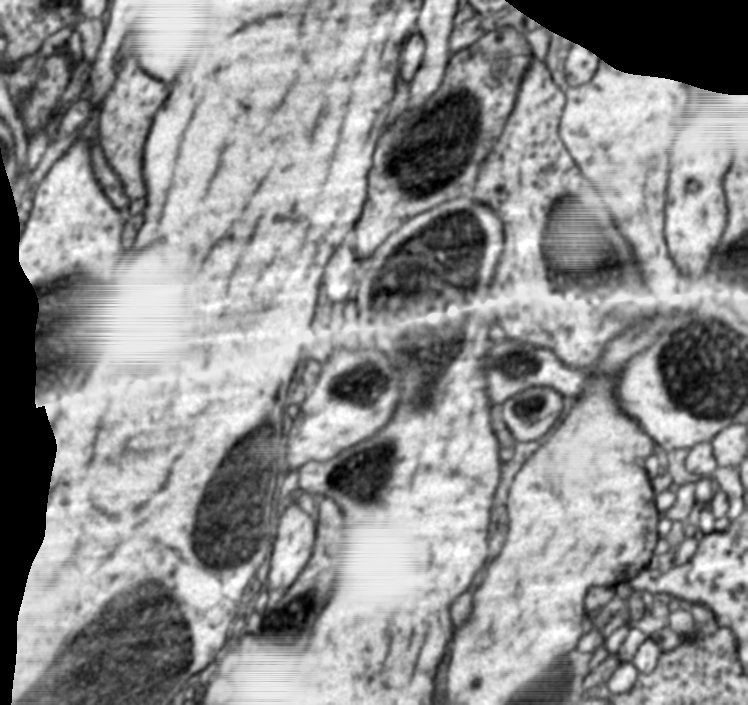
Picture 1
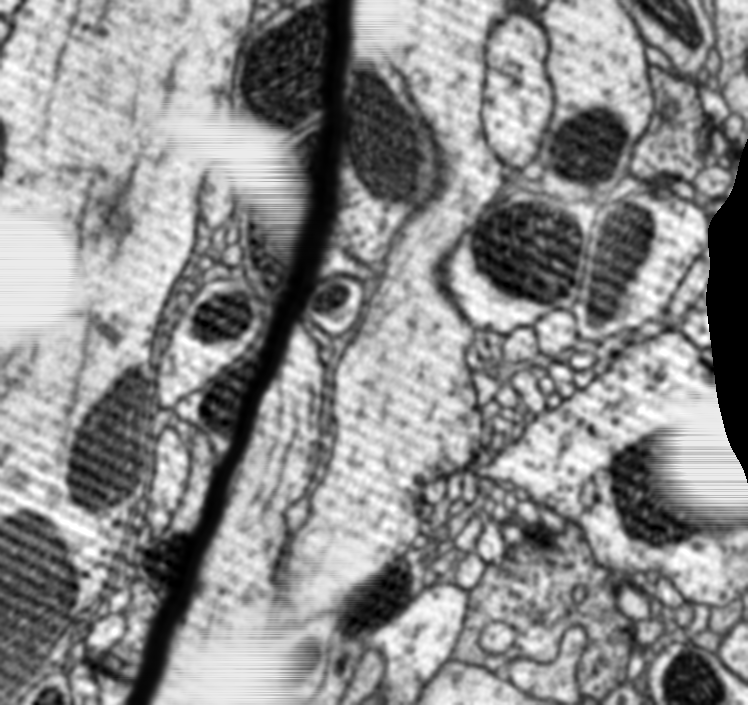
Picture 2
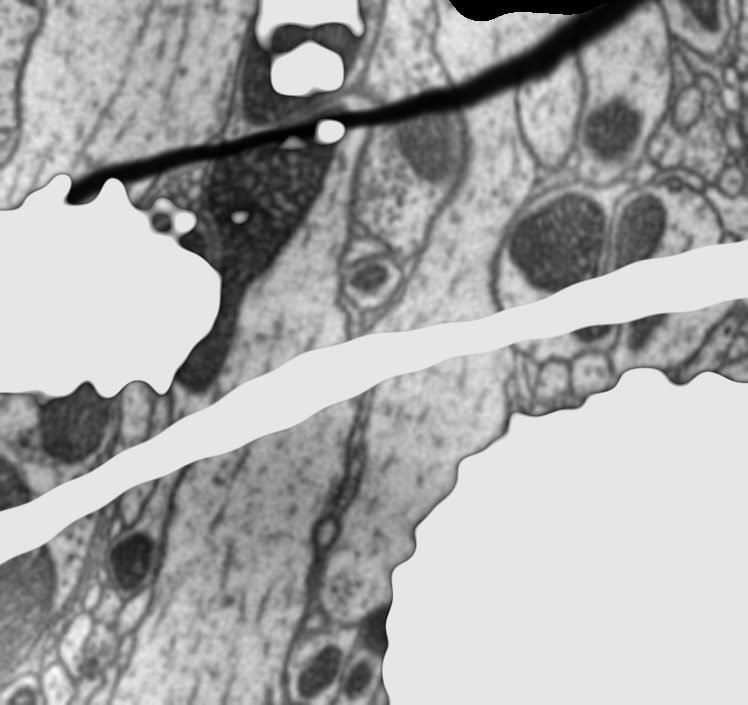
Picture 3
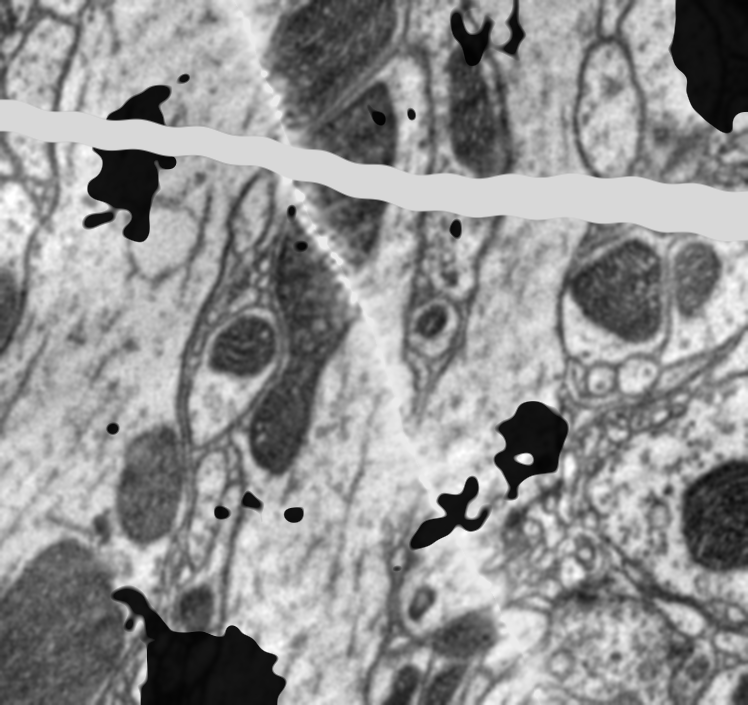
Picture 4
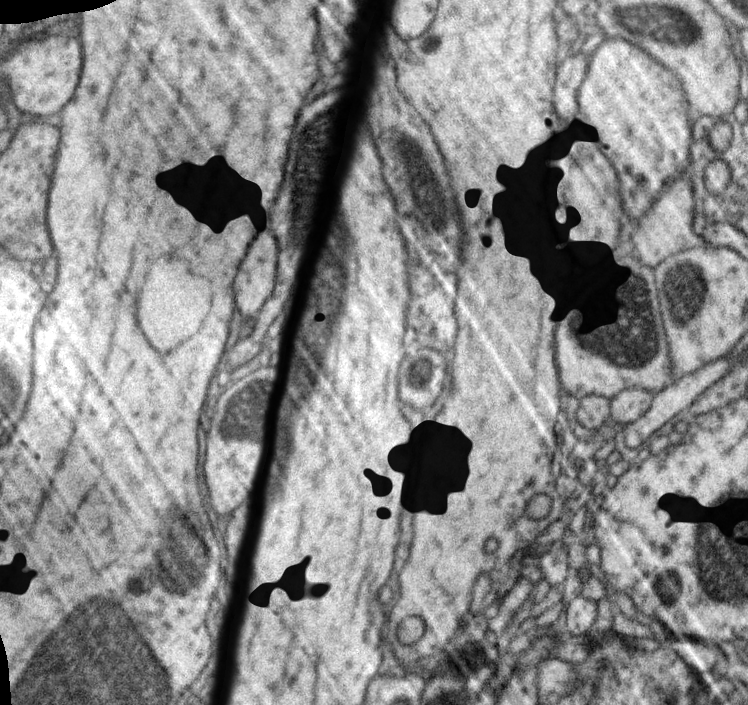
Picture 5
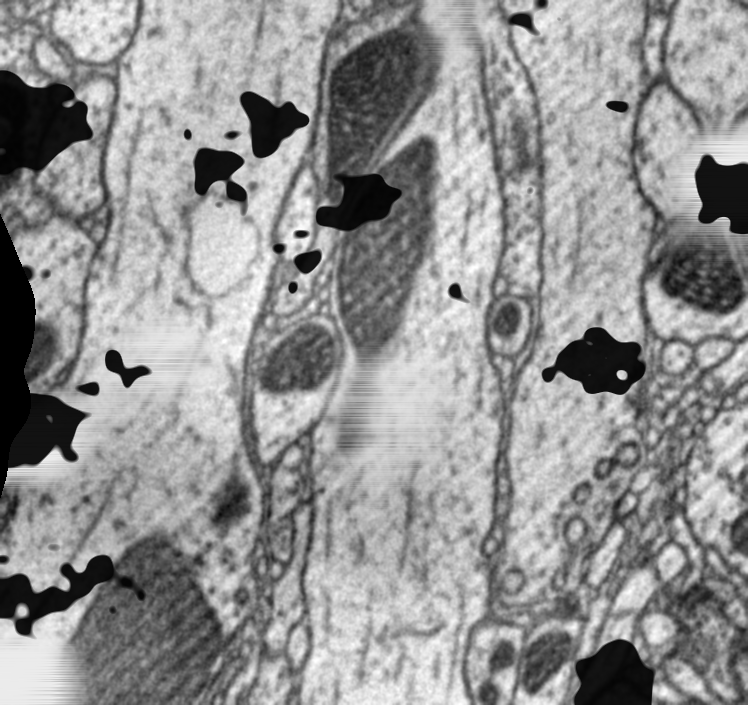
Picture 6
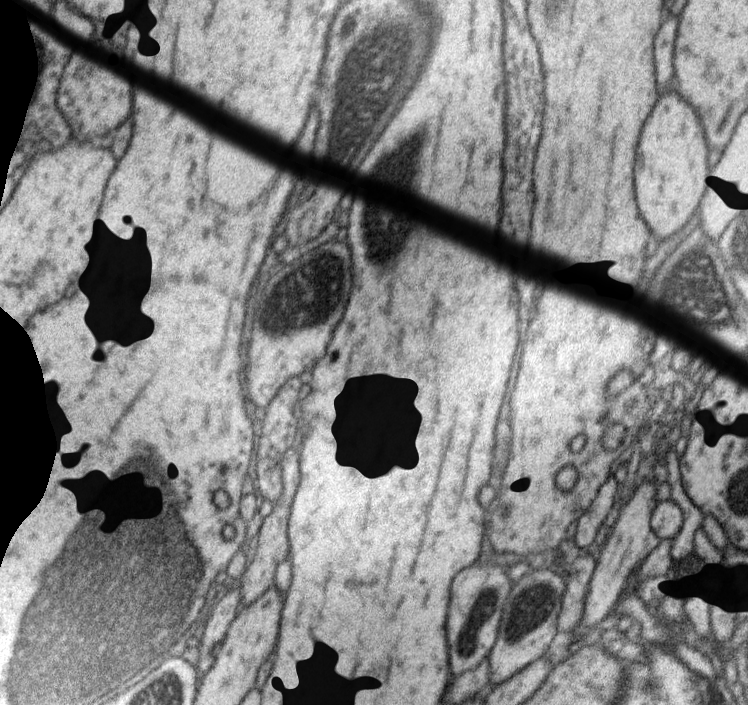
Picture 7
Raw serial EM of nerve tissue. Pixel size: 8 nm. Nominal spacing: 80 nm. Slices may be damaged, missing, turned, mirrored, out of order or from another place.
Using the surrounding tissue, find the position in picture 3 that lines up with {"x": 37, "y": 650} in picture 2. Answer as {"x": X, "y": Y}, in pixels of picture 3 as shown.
{"x": 15, "y": 647}

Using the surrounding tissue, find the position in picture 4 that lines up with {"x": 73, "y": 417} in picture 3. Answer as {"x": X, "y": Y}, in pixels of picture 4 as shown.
{"x": 147, "y": 498}

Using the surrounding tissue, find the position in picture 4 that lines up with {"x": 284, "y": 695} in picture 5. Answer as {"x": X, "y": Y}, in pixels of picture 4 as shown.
{"x": 293, "y": 658}

